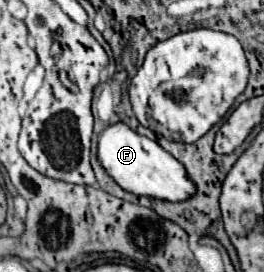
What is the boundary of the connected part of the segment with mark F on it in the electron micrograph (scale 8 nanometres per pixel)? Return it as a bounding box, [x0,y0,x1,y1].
[97,121,195,201]

